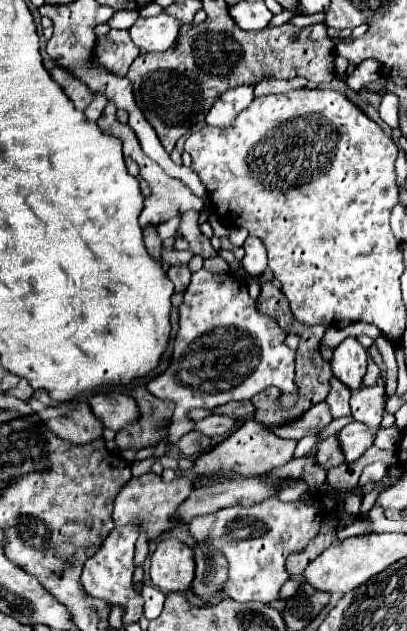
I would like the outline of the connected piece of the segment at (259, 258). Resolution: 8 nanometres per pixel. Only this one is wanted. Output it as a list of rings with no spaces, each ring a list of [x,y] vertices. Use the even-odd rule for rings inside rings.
[[[249,236],[243,244],[245,248],[245,256],[243,256],[243,268],[253,274],[259,276],[265,272],[267,268],[267,250],[263,246],[263,240],[257,236]]]

